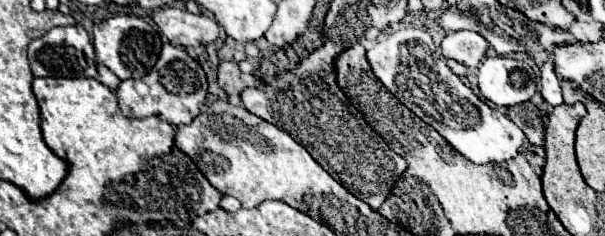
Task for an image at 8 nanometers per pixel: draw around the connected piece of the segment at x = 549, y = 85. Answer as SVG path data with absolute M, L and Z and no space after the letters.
M549 54L549 60L541 68L541 94L551 106L563 104L563 90L559 84L559 76L555 74L555 62L553 54Z

